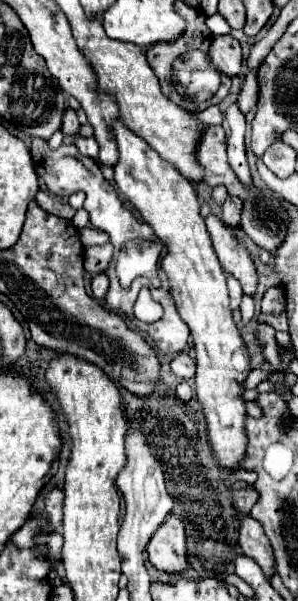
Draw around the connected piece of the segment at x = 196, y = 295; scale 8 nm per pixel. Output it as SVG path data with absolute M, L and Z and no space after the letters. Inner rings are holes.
M115 120L111 130L119 148L119 162L113 166L117 188L127 196L127 200L167 248L167 254L161 258L161 270L167 274L169 296L177 306L177 314L189 326L193 336L197 352L195 392L207 420L211 450L221 468L237 468L247 444L243 428L245 402L239 398L239 394L243 392L243 380L249 374L251 364L239 330L231 318L225 274L217 262L217 256L213 254L205 222L199 216L201 202L193 182L189 182L169 162L161 160L159 154L143 138L125 128L121 120Z

